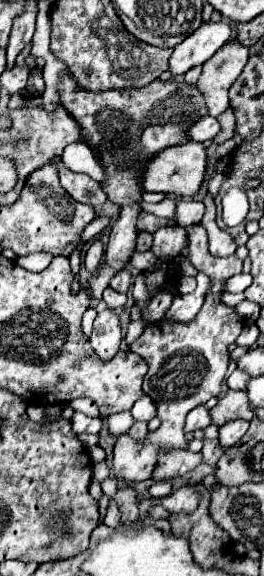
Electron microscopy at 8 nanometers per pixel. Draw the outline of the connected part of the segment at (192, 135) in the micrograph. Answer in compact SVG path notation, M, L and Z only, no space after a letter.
M206 116L206 118L200 118L198 122L194 122L186 136L192 140L192 142L206 142L206 140L212 140L216 134L220 132L220 124L216 118L212 116Z

